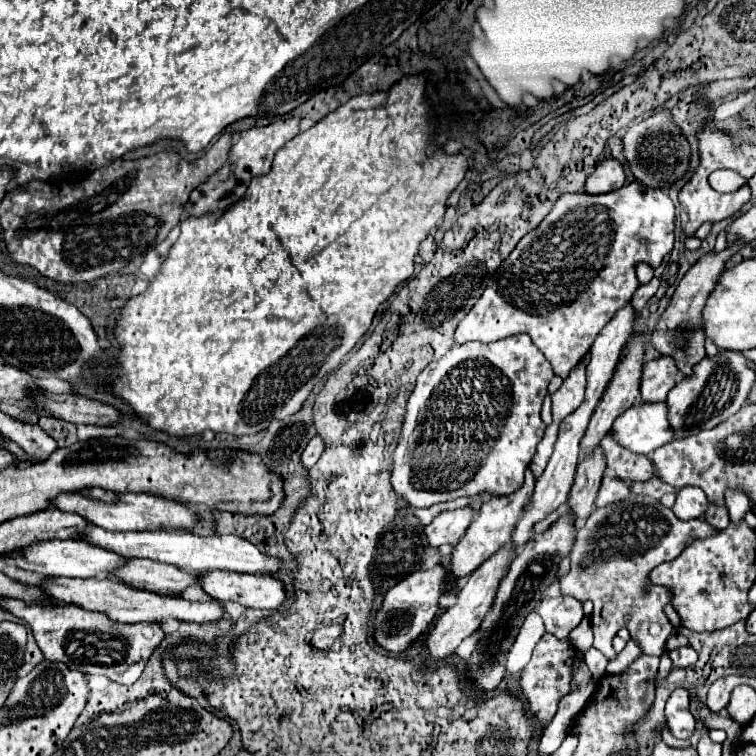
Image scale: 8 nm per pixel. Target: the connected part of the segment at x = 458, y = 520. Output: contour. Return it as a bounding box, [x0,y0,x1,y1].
[423,506,477,546]

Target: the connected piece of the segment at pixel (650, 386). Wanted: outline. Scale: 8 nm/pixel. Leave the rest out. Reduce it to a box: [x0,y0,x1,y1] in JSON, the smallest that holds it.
[641,358,677,402]

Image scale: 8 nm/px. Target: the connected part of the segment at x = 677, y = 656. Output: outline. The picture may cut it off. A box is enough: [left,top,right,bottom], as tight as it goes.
[669,646,699,668]

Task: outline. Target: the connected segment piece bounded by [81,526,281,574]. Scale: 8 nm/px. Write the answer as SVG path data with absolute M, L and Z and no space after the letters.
M97 526L81 534L81 540L113 550L127 558L151 558L165 564L175 564L181 570L205 572L205 570L231 570L241 574L275 574L281 568L281 560L261 552L255 544L235 534L227 536L197 536L193 532L161 530L161 532L109 532Z

